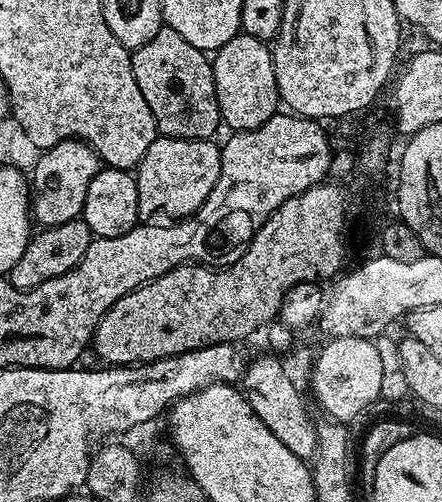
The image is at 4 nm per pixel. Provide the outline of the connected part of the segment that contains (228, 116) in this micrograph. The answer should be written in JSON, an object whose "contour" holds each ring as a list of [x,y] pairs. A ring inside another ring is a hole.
{"contour":[[[241,32],[233,36],[229,44],[214,51],[211,67],[219,116],[222,125],[228,126],[228,131],[261,128],[261,124],[265,124],[265,120],[272,118],[280,109],[277,76],[273,72],[271,48],[268,43]]]}

